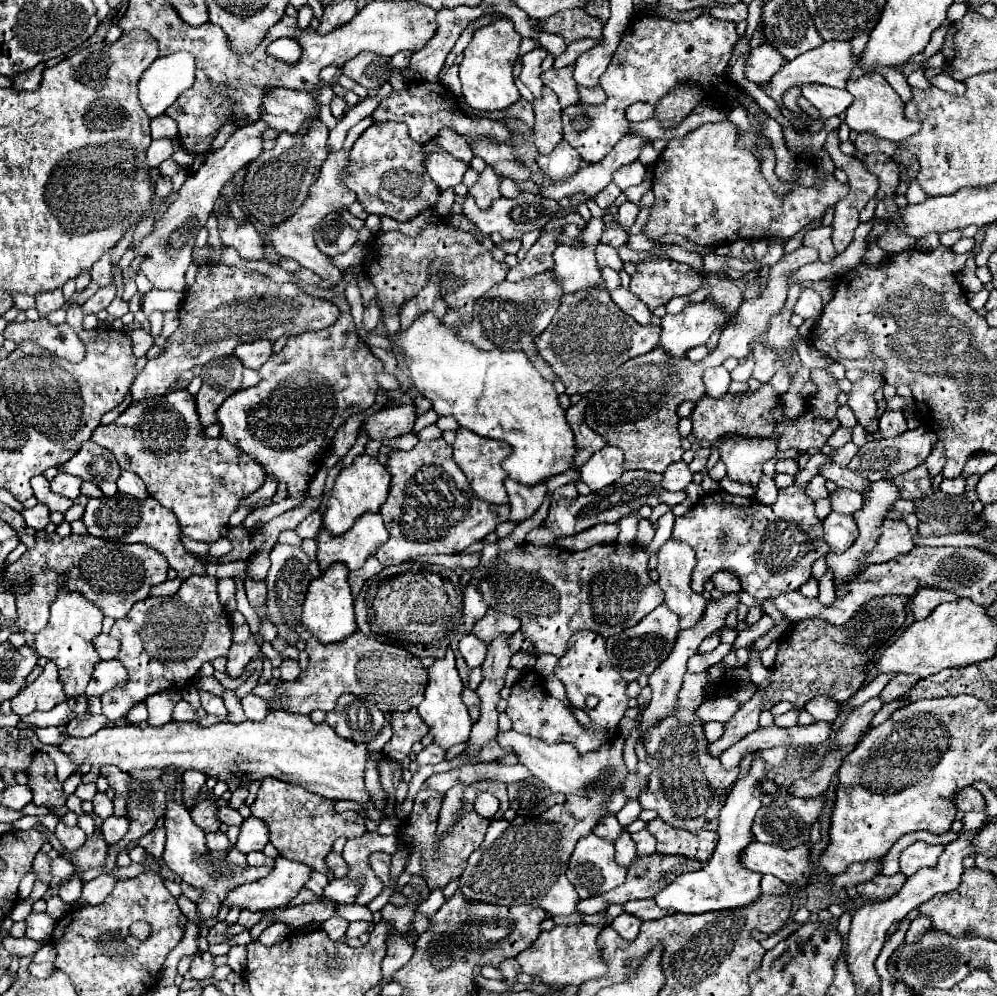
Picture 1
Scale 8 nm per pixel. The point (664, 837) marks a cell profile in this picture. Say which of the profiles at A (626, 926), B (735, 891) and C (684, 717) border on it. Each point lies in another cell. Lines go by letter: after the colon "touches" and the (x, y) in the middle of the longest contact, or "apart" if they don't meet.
A: apart
B: touches (714, 848)
C: touches (683, 829)

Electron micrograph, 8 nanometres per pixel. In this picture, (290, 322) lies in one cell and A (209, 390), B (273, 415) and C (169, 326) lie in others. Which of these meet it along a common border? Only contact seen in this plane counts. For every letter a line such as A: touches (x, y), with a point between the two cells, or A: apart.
A: touches (217, 358)
B: touches (317, 329)
C: touches (177, 327)

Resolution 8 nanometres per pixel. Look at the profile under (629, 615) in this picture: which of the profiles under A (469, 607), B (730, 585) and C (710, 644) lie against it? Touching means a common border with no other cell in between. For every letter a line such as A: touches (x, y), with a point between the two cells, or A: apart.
A: touches (482, 594)
B: apart
C: apart

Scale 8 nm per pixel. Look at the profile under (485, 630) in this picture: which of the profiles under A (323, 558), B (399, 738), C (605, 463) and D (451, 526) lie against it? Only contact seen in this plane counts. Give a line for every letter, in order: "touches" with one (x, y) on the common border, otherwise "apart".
A: apart
B: apart
C: apart
D: apart

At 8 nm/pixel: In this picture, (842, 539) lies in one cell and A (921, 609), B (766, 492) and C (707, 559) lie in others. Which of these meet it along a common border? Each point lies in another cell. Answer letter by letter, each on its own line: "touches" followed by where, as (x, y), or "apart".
A: apart
B: apart
C: touches (823, 537)

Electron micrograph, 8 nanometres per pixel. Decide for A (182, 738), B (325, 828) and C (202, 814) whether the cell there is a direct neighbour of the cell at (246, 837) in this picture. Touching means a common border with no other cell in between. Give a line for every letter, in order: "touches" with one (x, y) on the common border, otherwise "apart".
A: apart
B: touches (264, 823)
C: apart

